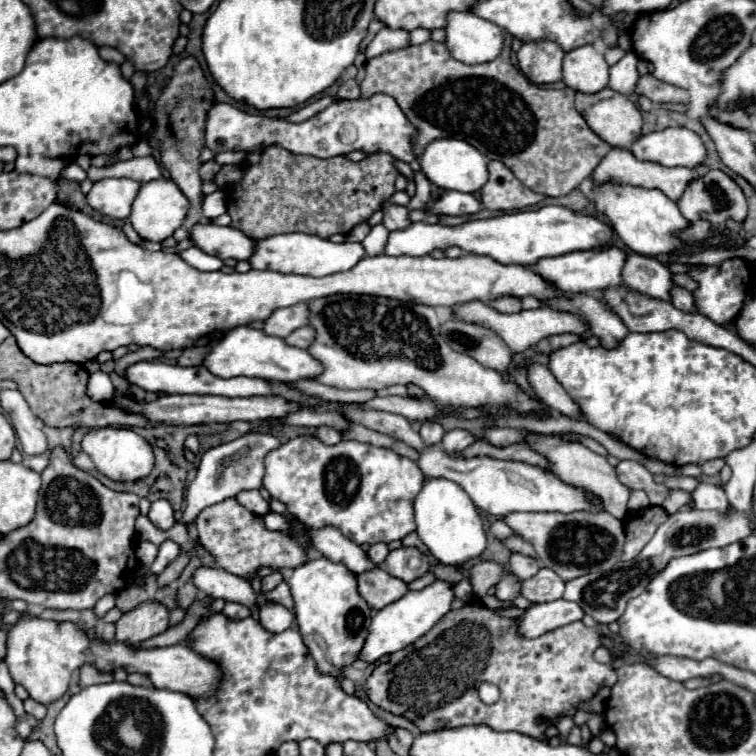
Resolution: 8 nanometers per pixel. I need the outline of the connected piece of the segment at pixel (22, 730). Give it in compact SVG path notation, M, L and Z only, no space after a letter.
M26 714L24 718L16 718L16 724L18 724L18 734L22 738L28 738L34 732L34 728L38 726L38 720L34 720L34 716Z

